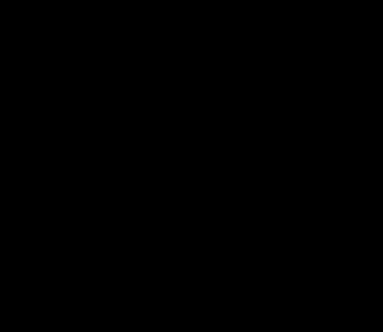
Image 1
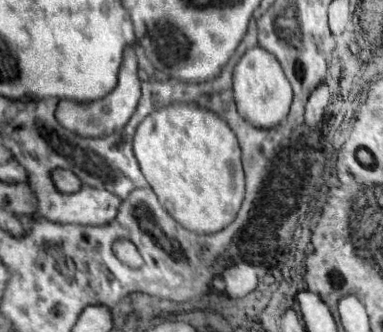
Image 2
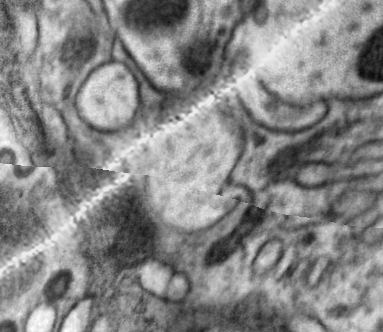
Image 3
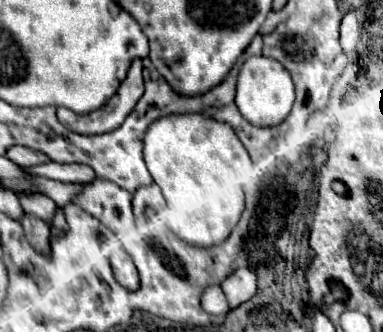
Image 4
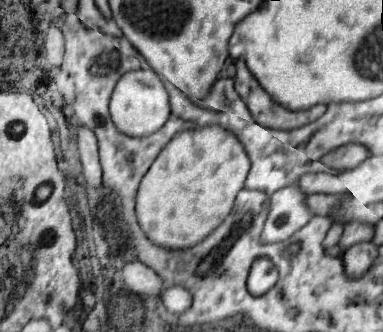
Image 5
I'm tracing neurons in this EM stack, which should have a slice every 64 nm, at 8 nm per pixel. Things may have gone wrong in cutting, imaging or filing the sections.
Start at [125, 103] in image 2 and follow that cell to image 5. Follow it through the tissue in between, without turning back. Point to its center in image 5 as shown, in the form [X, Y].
[263, 108]

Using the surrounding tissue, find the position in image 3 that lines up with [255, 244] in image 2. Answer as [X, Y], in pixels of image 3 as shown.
[140, 240]

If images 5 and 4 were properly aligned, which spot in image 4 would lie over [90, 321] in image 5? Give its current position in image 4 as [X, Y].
[299, 320]

